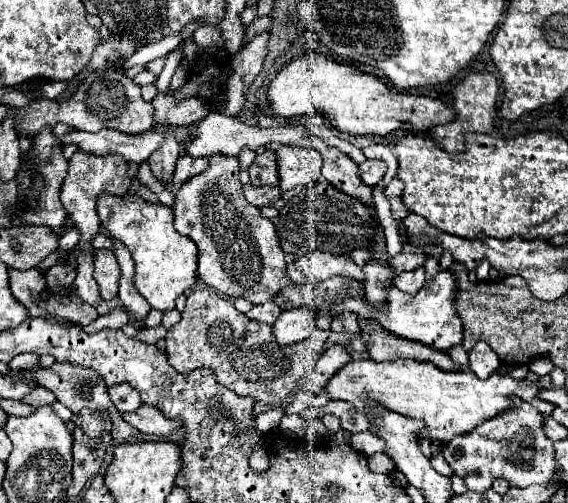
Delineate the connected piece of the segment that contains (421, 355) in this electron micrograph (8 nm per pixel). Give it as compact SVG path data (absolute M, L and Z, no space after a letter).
M358 317L358 325L362 331L362 341L370 359L374 361L396 361L396 359L416 359L424 363L432 363L436 367L454 367L454 361L448 353L436 351L422 343L412 343L410 339L396 337L386 331L376 319Z

